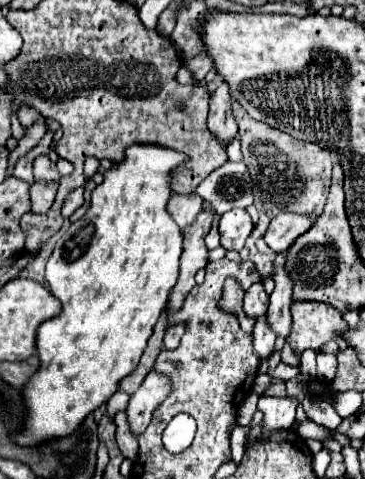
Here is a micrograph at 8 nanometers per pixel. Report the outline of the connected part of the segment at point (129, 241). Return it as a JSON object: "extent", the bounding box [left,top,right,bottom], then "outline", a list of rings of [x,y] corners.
{"extent":[16,143,188,445],"outline":[[[134,143],[134,147],[128,147],[128,151],[124,151],[124,159],[114,163],[106,173],[104,173],[104,181],[92,191],[92,203],[86,211],[86,215],[72,223],[70,229],[64,233],[62,239],[58,239],[54,253],[50,255],[48,263],[46,263],[46,281],[50,285],[50,291],[56,299],[60,299],[62,303],[62,313],[54,319],[48,319],[46,323],[42,323],[42,327],[38,329],[38,337],[36,337],[36,347],[38,347],[38,355],[40,355],[40,371],[32,375],[32,379],[26,383],[24,387],[24,399],[28,405],[28,419],[24,423],[24,431],[20,431],[16,435],[16,443],[20,445],[38,445],[46,439],[54,439],[60,435],[70,435],[84,419],[84,415],[88,415],[90,411],[94,411],[96,407],[100,407],[102,403],[106,403],[110,399],[110,395],[114,395],[116,385],[122,377],[126,377],[128,373],[132,373],[142,357],[142,351],[154,331],[154,325],[160,317],[160,313],[166,307],[168,301],[168,293],[174,287],[176,279],[178,279],[178,265],[180,265],[180,255],[182,255],[182,245],[184,245],[184,235],[182,229],[174,223],[172,215],[168,215],[168,199],[172,197],[172,173],[182,167],[188,161],[188,155],[180,153],[180,151],[172,151],[168,147],[160,147],[160,145],[148,145],[148,143]]]}

